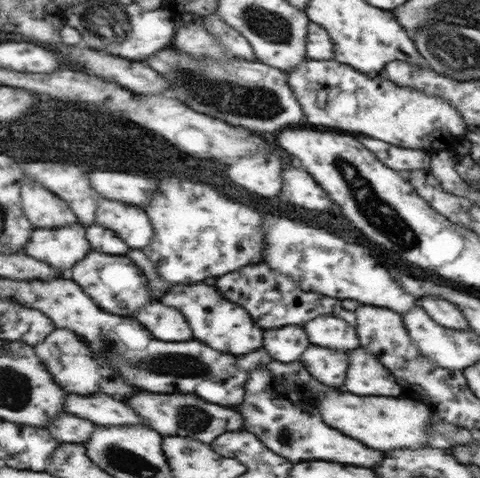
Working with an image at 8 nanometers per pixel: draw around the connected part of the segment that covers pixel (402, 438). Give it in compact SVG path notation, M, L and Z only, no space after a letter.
M323 394L323 398L317 398L317 408L323 414L323 420L343 430L343 434L351 438L363 440L363 444L375 448L375 450L397 450L397 448L421 448L431 444L429 436L425 434L425 424L429 424L431 410L425 404L401 400L401 398L359 398L355 394Z

